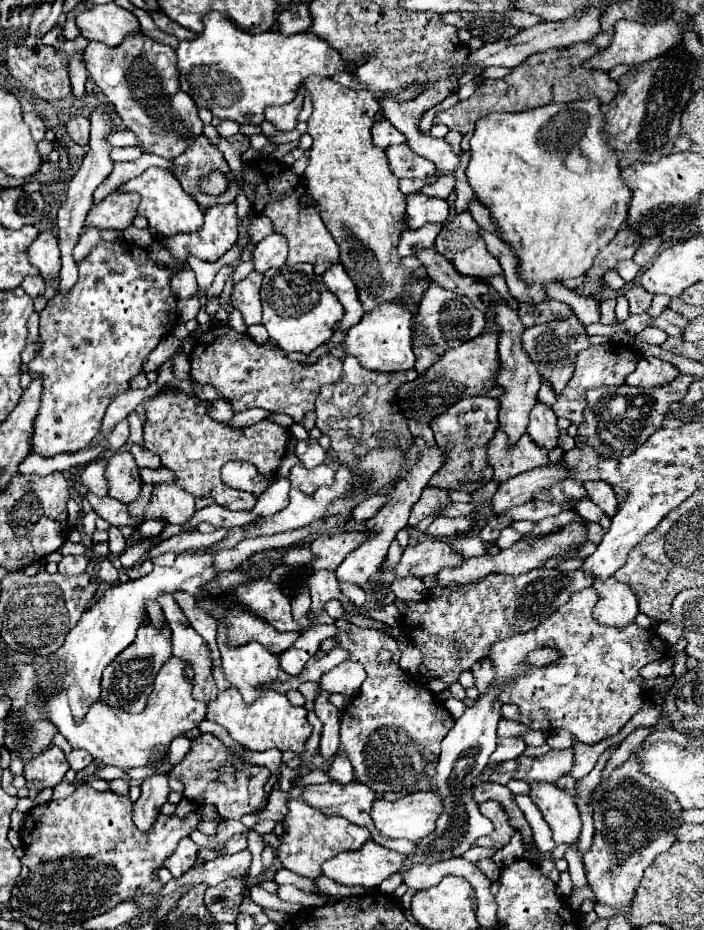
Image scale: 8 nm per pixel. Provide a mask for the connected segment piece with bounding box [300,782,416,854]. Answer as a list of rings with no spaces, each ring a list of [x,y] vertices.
[[[326,782],[326,784],[316,784],[316,786],[306,786],[302,796],[300,796],[308,806],[314,806],[318,810],[322,810],[322,814],[340,814],[342,818],[358,824],[358,826],[364,826],[370,830],[372,838],[376,842],[380,842],[382,846],[390,848],[390,850],[396,850],[396,852],[402,852],[402,854],[408,854],[414,850],[414,842],[406,842],[406,840],[390,840],[390,838],[382,838],[382,834],[378,834],[378,830],[374,830],[374,824],[370,822],[370,804],[374,802],[374,792],[366,786],[366,784],[360,784],[360,782],[350,782],[350,784],[340,784],[340,782]]]

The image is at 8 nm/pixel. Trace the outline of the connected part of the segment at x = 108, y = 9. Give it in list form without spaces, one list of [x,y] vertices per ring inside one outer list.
[[[114,2],[92,6],[90,10],[78,14],[76,24],[82,30],[84,38],[102,42],[106,46],[118,46],[122,38],[138,34],[140,30],[138,18]]]

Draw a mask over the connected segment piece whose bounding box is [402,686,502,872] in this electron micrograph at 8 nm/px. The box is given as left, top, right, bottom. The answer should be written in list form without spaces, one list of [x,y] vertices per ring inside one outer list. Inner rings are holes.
[[[490,686],[486,694],[478,696],[474,704],[464,710],[464,714],[456,720],[452,730],[442,740],[438,774],[432,780],[432,784],[436,786],[434,792],[442,796],[444,812],[438,818],[438,828],[430,836],[422,838],[416,850],[406,856],[402,872],[414,864],[434,864],[440,860],[462,856],[468,848],[472,848],[472,844],[480,836],[492,832],[492,822],[480,814],[478,804],[470,796],[470,790],[472,790],[472,780],[478,780],[482,776],[484,768],[488,766],[490,754],[496,750],[496,726],[498,720],[502,718],[500,708],[502,702],[498,702],[498,686]]]

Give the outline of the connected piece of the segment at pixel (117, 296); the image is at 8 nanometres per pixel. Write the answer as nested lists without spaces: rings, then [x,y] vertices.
[[[100,240],[98,246],[82,260],[78,262],[78,282],[76,286],[72,288],[72,292],[68,292],[66,296],[54,296],[46,308],[40,312],[40,348],[38,348],[38,354],[36,358],[28,364],[28,370],[30,370],[30,376],[38,374],[42,378],[42,404],[38,408],[38,414],[34,418],[34,434],[32,434],[32,452],[42,456],[42,458],[50,458],[50,456],[56,456],[56,454],[74,454],[82,448],[86,448],[92,438],[100,432],[100,424],[102,424],[102,418],[104,418],[104,412],[110,404],[110,400],[128,390],[130,384],[128,380],[136,374],[142,372],[142,362],[146,360],[146,356],[158,346],[158,342],[162,340],[162,336],[168,336],[172,332],[172,326],[175,325],[178,318],[178,310],[176,310],[176,298],[174,294],[170,292],[170,278],[174,274],[174,268],[168,268],[168,266],[158,266],[154,264],[150,258],[148,258],[148,252],[144,248],[138,248],[134,244],[128,244],[128,242],[104,242]]]

